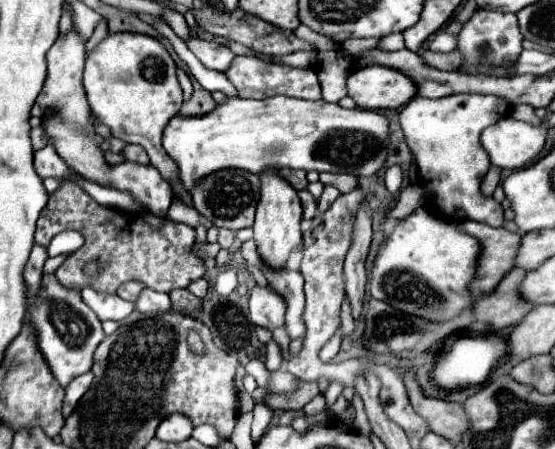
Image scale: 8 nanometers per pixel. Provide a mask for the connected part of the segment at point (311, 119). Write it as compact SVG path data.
M268 97L268 99L228 99L214 111L200 117L180 117L176 115L163 131L162 147L180 169L180 179L186 189L192 189L202 177L224 169L238 167L252 173L262 173L266 169L304 169L304 171L330 171L330 173L350 173L356 177L376 175L386 161L390 125L388 117L370 109L344 109L326 101L304 101L294 97Z

